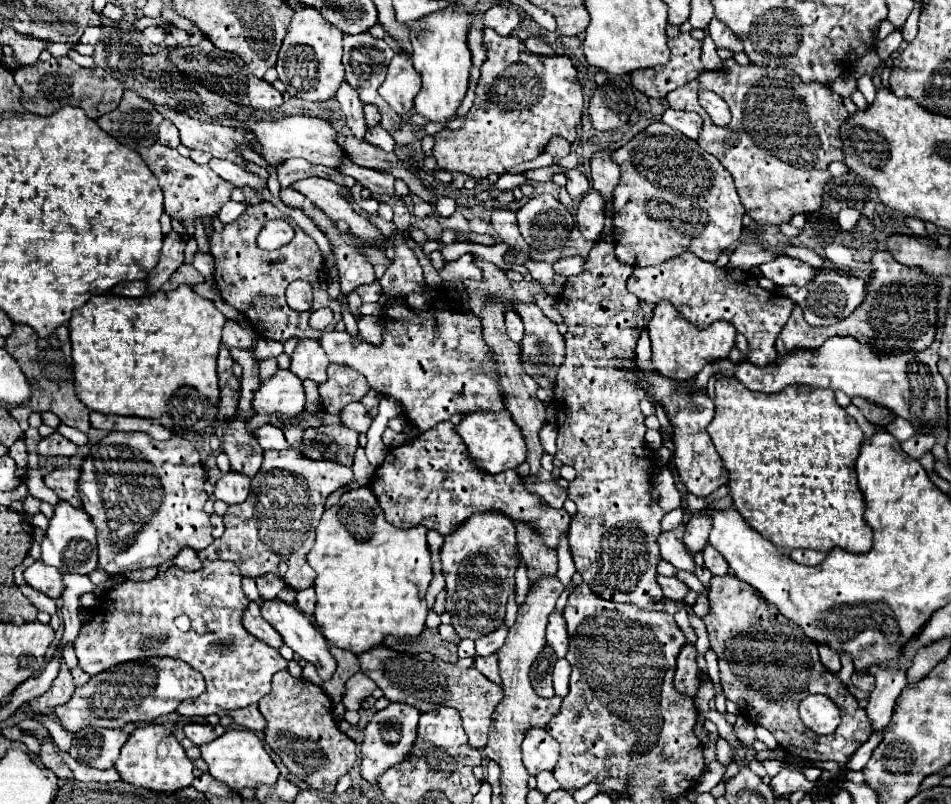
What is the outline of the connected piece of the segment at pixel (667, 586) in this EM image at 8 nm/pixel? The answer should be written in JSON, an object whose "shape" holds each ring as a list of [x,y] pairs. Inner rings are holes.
{"shape":[[[657,576],[657,582],[663,588],[665,598],[669,598],[669,600],[683,600],[689,594],[689,586],[685,582],[681,582],[679,578]]]}

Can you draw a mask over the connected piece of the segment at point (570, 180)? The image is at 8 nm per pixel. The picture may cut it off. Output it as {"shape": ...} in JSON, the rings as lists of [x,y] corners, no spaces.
{"shape":[[[569,170],[567,174],[567,192],[573,200],[581,200],[585,196],[585,192],[589,190],[589,180],[585,174],[581,174],[579,170]]]}

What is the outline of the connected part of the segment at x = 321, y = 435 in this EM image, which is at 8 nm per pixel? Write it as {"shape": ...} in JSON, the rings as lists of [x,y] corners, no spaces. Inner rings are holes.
{"shape":[[[343,424],[307,428],[301,440],[301,452],[311,460],[335,460],[353,464],[359,434]]]}

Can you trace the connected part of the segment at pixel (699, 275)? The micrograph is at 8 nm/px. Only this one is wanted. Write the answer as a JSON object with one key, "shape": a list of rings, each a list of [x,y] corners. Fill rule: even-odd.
{"shape":[[[683,252],[657,266],[635,268],[627,288],[643,302],[659,304],[661,300],[669,300],[697,328],[707,328],[717,320],[731,322],[751,346],[749,362],[759,368],[775,360],[775,340],[789,320],[789,312],[795,308],[791,298],[779,298],[775,292],[763,290],[753,274],[739,268],[719,268],[715,262],[699,260],[691,252]]]}

